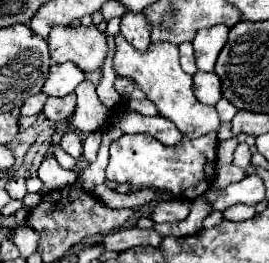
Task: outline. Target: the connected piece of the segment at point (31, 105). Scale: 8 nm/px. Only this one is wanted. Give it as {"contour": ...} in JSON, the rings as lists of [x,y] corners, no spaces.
{"contour":[[[43,91],[37,93],[37,95],[33,95],[33,97],[29,97],[23,103],[23,107],[21,107],[21,115],[37,115],[37,113],[41,113],[45,99],[47,99],[47,95]]]}

